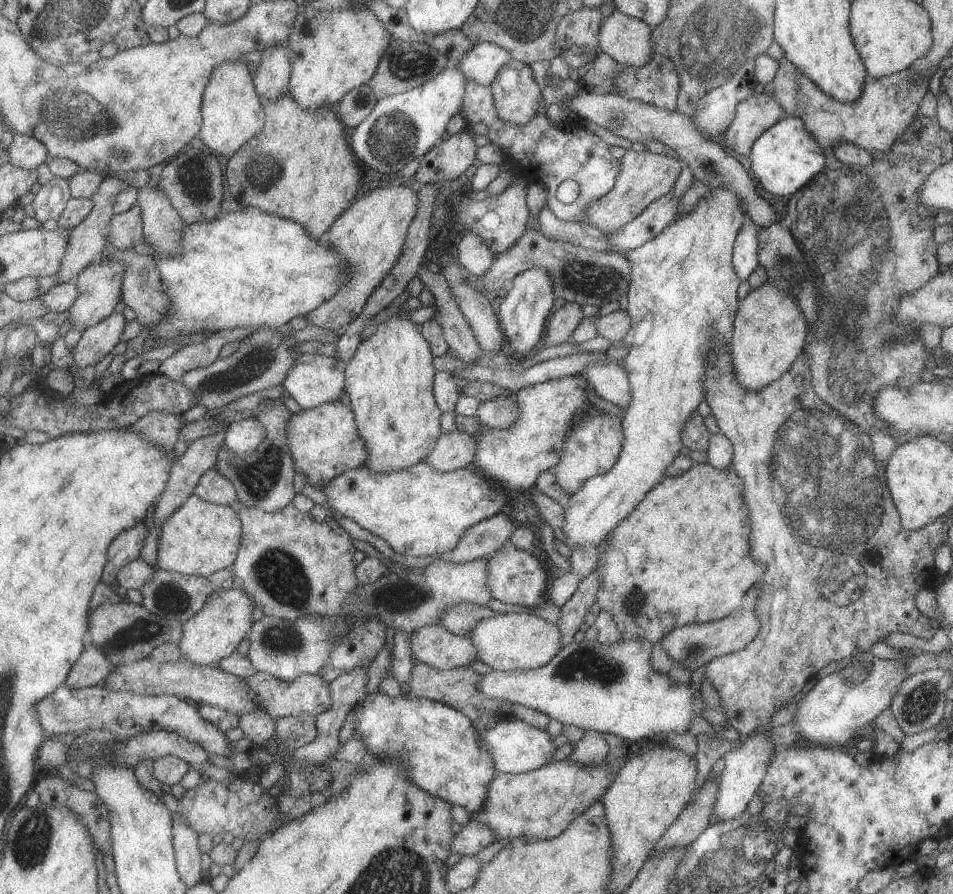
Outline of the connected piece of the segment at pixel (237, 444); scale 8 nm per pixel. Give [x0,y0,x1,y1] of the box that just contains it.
[224,416,266,460]

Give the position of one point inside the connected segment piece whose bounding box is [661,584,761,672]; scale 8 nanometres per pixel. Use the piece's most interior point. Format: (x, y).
(692, 645)

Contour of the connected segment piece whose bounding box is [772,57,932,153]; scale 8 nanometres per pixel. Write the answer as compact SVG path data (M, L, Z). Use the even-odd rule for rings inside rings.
M786 57L780 59L773 78L773 97L790 117L800 117L805 127L816 137L823 150L838 143L852 143L871 152L888 152L904 131L914 122L922 100L929 90L930 79L926 73L913 75L908 69L897 73L864 79L859 99L845 103L827 95Z

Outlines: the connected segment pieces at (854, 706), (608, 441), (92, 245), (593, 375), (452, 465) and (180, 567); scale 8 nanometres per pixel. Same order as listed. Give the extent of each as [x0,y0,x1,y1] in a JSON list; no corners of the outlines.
[[792,651,911,747],[553,408,625,494],[58,175,128,283],[582,361,632,408],[424,431,477,472],[156,494,242,577]]

